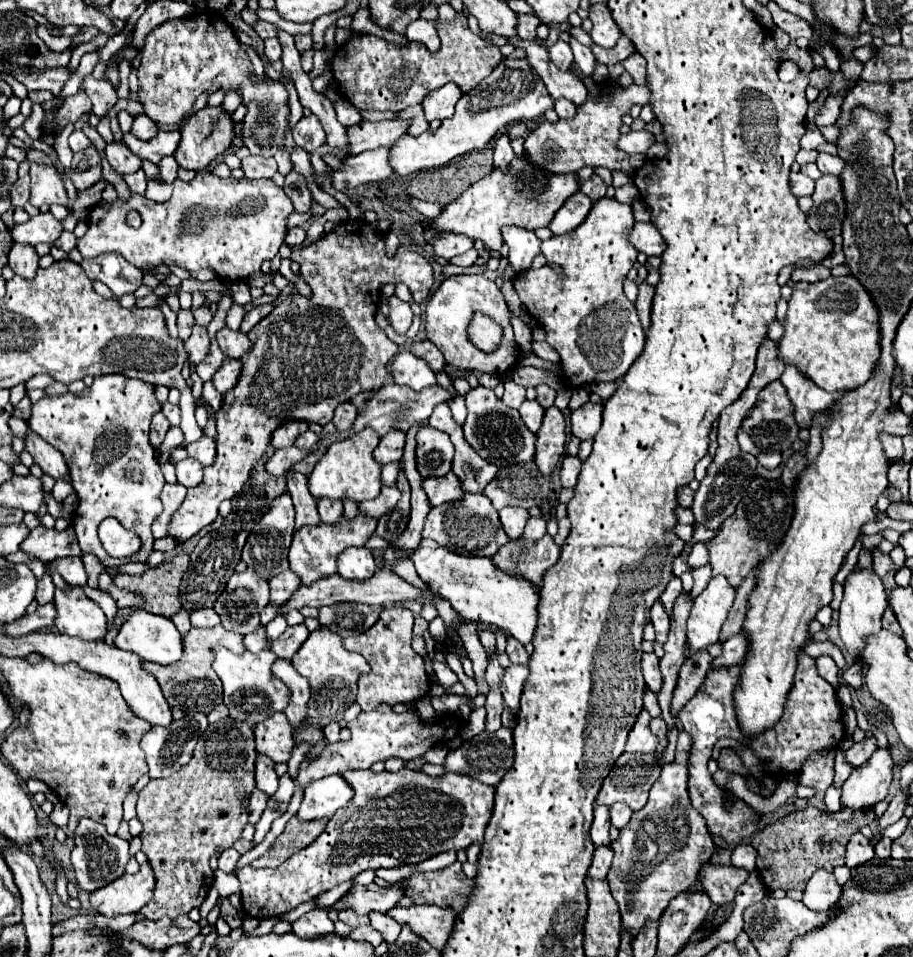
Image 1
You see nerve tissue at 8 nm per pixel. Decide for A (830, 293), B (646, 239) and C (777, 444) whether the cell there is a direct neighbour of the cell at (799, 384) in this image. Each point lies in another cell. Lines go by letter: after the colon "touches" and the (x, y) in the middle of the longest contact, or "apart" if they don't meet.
A: touches (812, 380)
B: apart
C: touches (791, 402)

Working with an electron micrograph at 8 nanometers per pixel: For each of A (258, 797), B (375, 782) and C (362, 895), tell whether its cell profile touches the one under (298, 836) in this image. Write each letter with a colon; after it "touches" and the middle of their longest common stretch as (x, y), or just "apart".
A: apart
B: touches (292, 854)
C: apart

